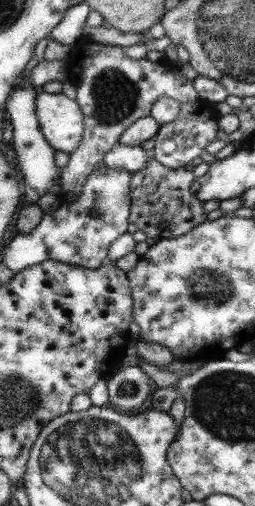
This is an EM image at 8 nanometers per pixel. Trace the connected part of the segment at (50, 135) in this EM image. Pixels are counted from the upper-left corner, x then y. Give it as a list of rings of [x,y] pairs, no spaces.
[[[41,92],[37,100],[37,113],[42,132],[48,143],[58,152],[72,154],[82,145],[82,138],[86,128],[85,111],[75,99],[70,99],[63,93]]]

